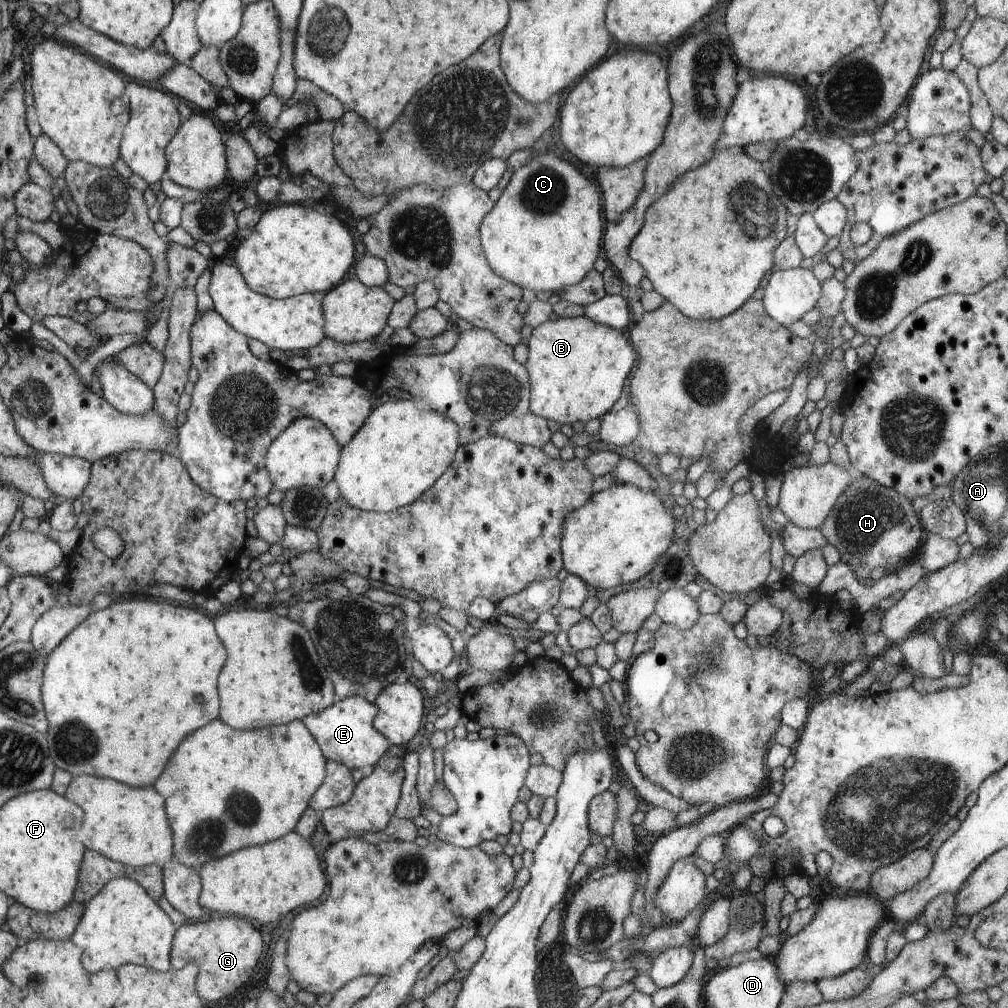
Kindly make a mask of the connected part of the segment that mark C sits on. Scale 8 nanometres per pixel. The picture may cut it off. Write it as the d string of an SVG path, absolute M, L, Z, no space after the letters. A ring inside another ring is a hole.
M542 154L515 170L502 195L479 228L481 245L488 264L515 285L534 292L550 290L556 293L563 286L582 281L594 268L602 250L602 208L598 188L570 162L556 154Z

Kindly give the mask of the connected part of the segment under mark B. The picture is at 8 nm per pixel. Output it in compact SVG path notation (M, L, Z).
M585 314L582 317L548 319L533 328L527 347L529 354L525 365L531 371L531 410L558 424L586 423L606 414L620 398L620 394L626 392L626 378L636 364L637 352L634 352L635 348L630 346L622 332L618 332L616 327L596 322Z

